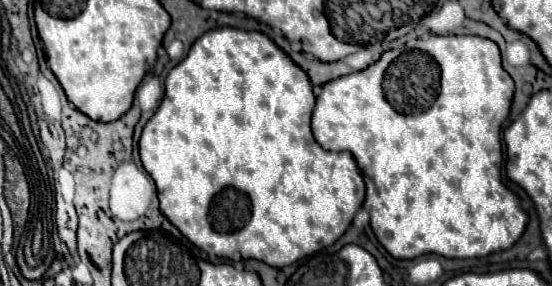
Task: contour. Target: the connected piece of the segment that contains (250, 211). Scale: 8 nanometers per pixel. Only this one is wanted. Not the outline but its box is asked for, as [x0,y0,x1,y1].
[139,28,365,268]

